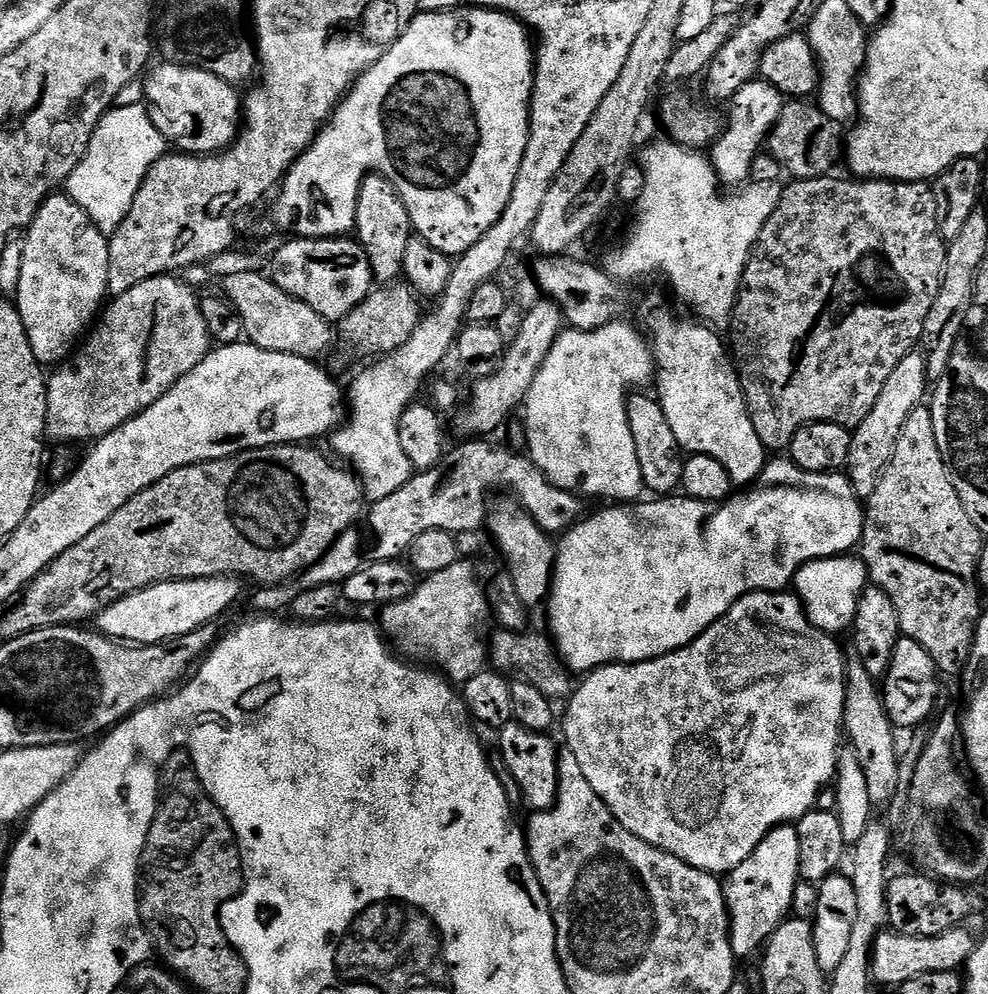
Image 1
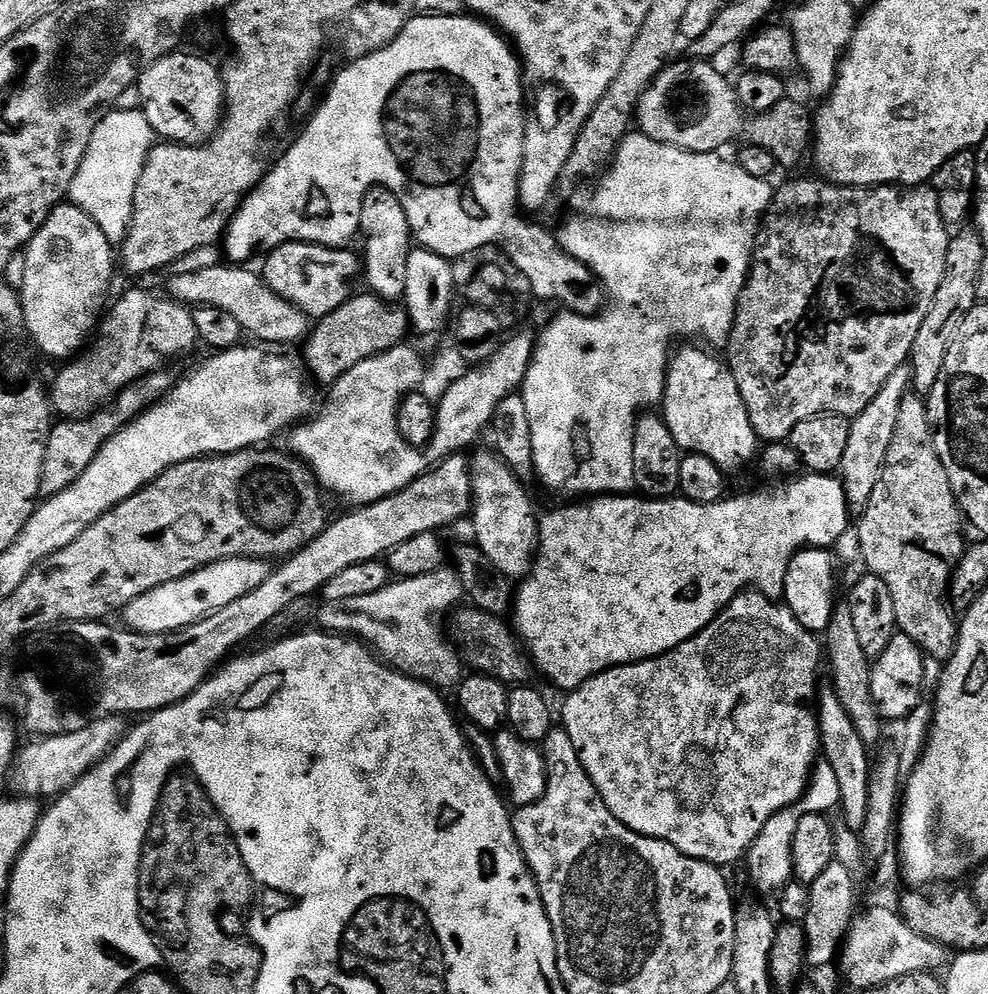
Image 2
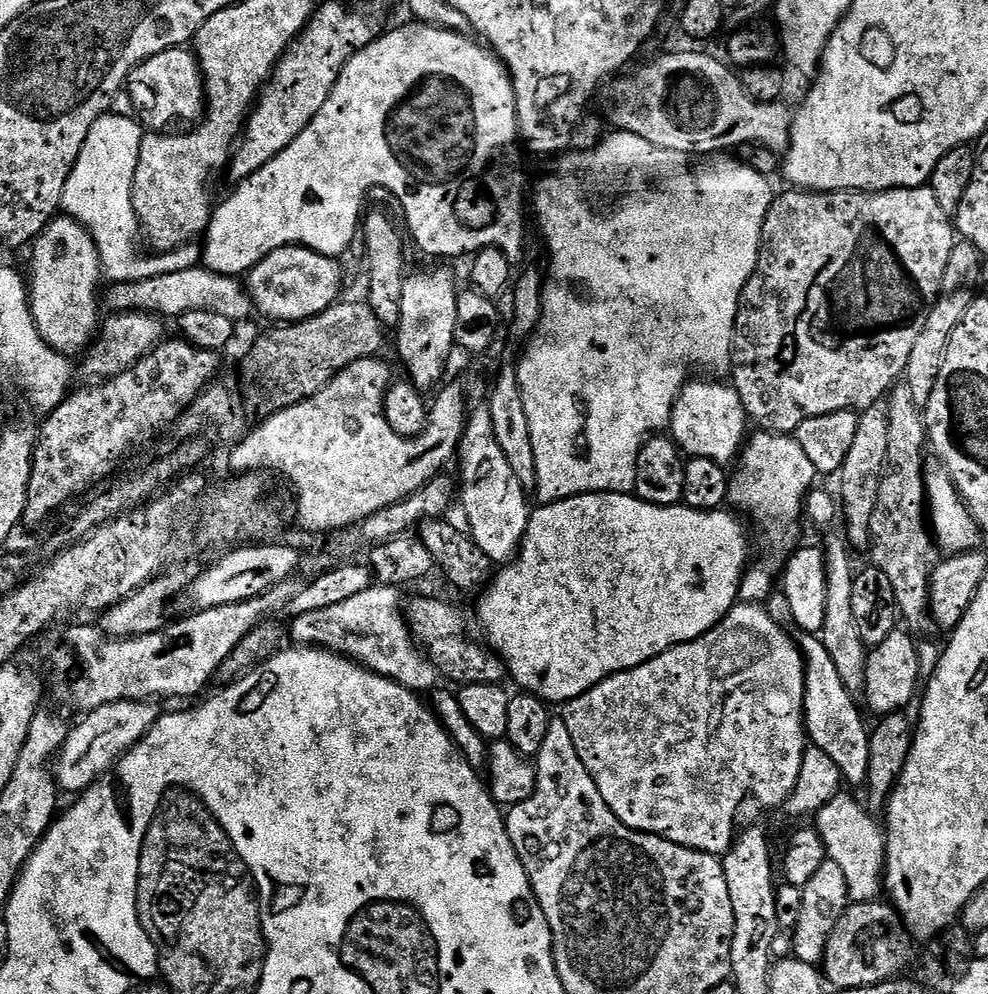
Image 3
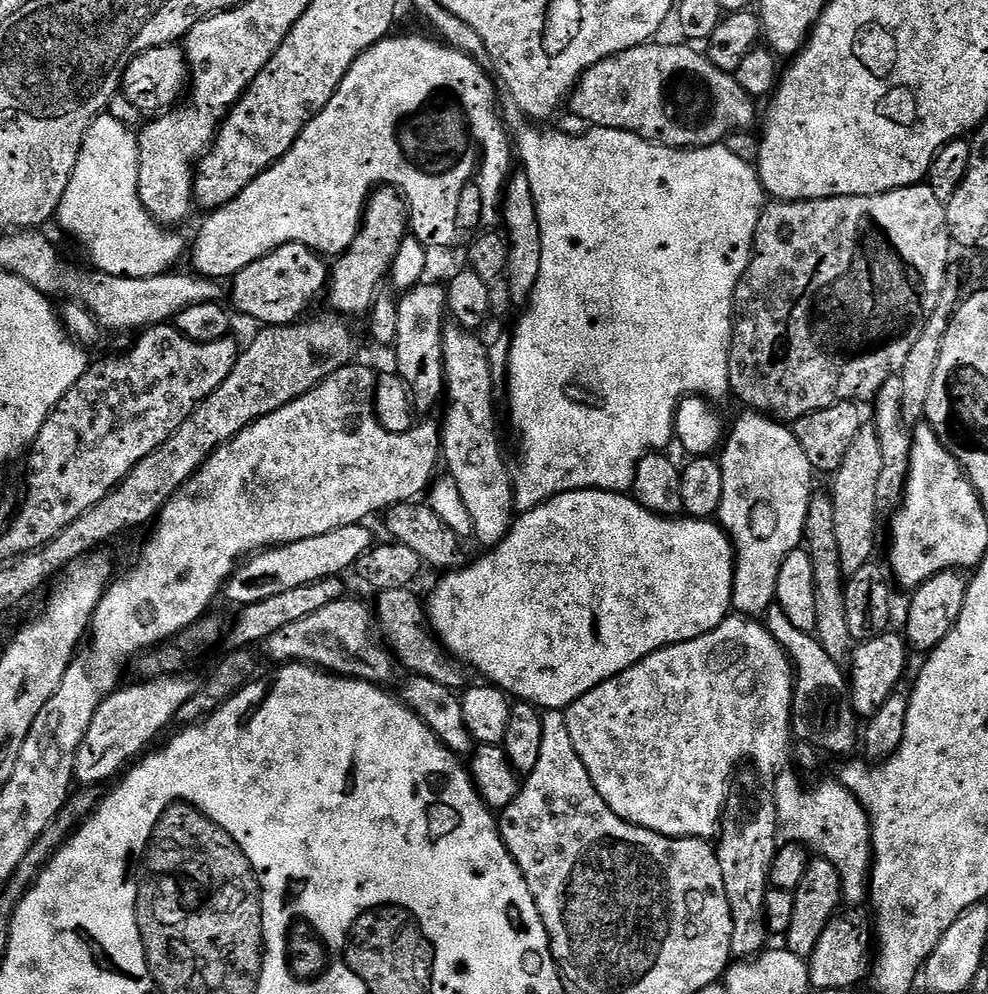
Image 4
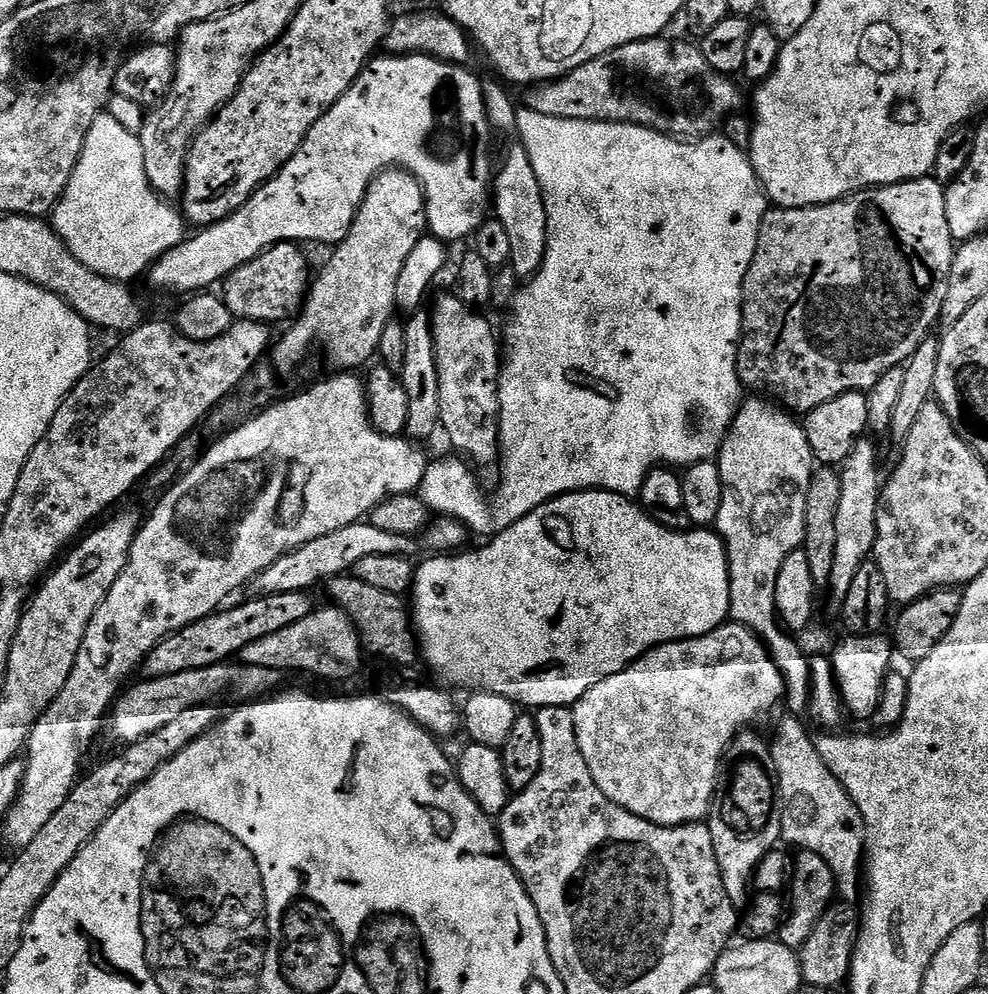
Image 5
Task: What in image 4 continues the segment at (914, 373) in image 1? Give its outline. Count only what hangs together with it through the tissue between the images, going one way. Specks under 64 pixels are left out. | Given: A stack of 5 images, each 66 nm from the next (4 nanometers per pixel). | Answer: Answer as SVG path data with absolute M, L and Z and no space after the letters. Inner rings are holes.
M866 422L850 445L842 466L831 477L830 495L834 502L834 531L838 537L838 551L842 557L842 574L853 576L862 566L873 563L876 552L876 512L881 511L878 502L878 478L882 475L882 445L878 443L875 423Z

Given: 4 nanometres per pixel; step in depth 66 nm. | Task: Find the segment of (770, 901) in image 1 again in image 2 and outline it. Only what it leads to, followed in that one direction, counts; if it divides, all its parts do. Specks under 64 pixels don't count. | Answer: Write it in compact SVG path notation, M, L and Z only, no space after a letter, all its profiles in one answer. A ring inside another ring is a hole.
M825 762L817 763L812 769L811 776L808 777L808 790L804 793L804 797L796 804L778 810L778 814L774 814L774 818L770 818L770 822L766 822L766 826L762 826L758 838L748 850L746 857L748 876L758 891L776 894L781 888L788 885L789 880L793 879L792 843L794 834L798 831L798 822L803 816L810 814L831 813L831 808L835 809L839 803L838 779L833 767Z

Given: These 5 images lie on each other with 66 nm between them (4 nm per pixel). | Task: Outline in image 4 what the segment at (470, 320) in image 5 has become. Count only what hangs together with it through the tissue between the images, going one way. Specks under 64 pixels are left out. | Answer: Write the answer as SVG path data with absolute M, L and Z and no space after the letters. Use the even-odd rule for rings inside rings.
M452 322L444 329L444 386L446 389L446 405L448 404L448 413L445 414L444 420L442 419L442 460L446 465L448 463L447 475L455 481L458 486L458 490L462 494L462 500L466 506L466 510L472 518L472 530L475 539L480 539L482 543L488 544L484 546L495 546L501 544L504 540L504 536L507 534L508 529L512 527L514 519L514 476L504 465L504 452L500 449L500 432L496 429L496 400L494 397L494 389L491 380L491 364L488 357L487 343L479 340L475 331L461 328L459 324Z

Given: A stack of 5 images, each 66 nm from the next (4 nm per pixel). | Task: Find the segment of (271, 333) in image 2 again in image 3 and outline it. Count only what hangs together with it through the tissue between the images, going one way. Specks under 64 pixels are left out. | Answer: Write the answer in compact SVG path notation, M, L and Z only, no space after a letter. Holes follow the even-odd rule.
M191 266L186 270L178 270L175 274L158 274L154 278L138 282L113 283L111 287L108 292L107 311L112 314L151 312L153 316L161 318L179 318L182 314L190 314L190 310L211 310L214 314L222 314L231 320L243 322L254 312L252 297L237 277L218 274L203 266Z

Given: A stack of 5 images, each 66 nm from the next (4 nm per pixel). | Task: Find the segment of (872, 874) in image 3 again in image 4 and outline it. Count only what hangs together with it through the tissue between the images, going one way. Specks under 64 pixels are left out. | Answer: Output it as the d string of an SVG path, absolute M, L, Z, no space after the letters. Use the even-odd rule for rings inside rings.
M781 771L775 777L774 815L783 839L802 844L819 859L829 860L834 870L838 870L844 887L843 903L848 906L863 905L870 896L872 866L872 821L868 813L856 801L856 795L846 790L839 779L824 780L813 788L804 788L803 782L788 771Z

